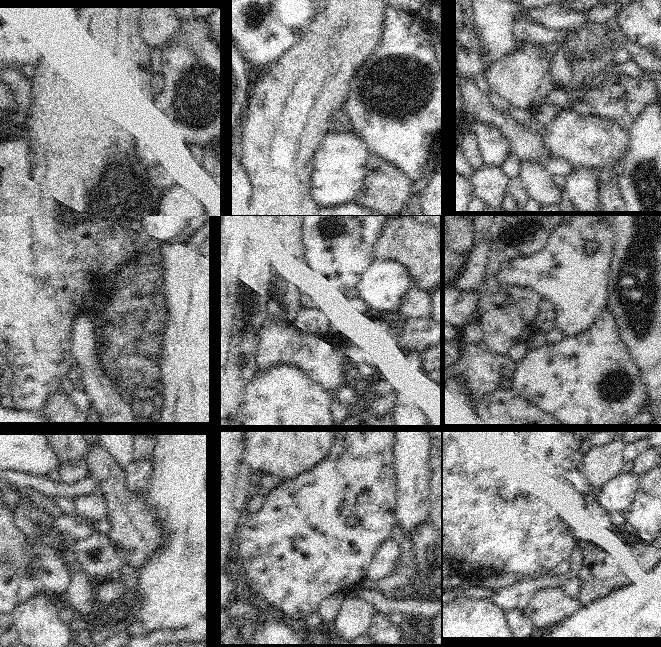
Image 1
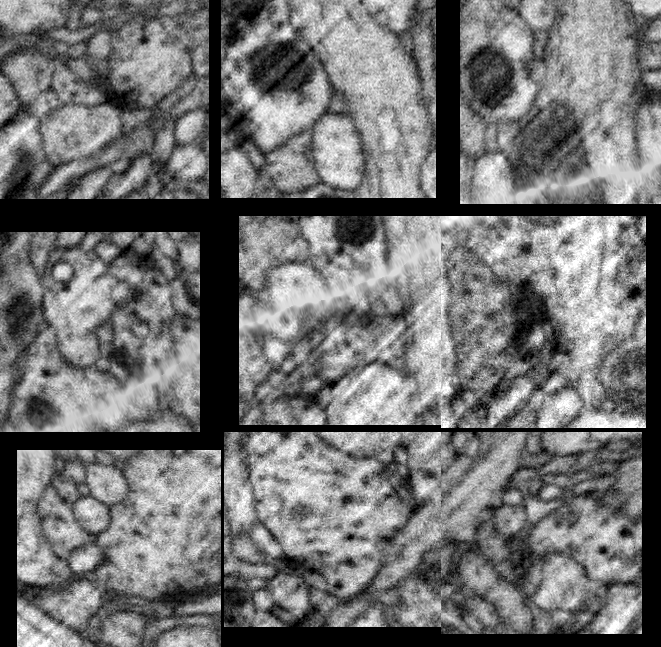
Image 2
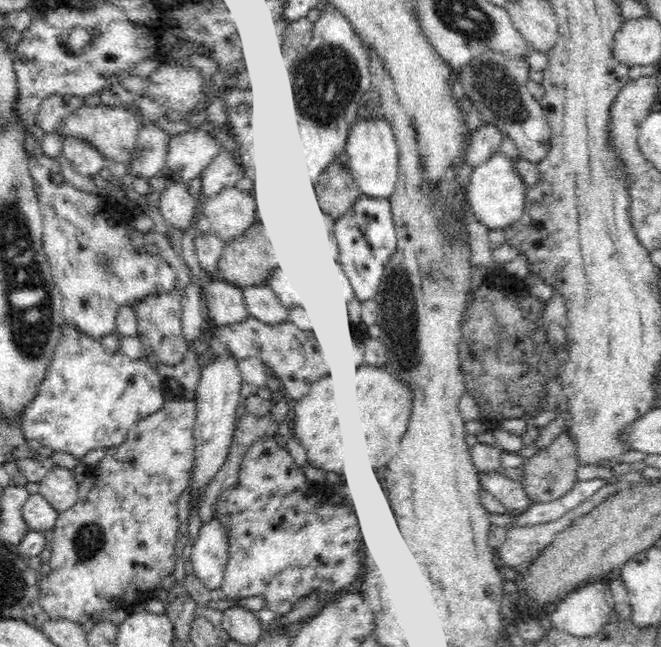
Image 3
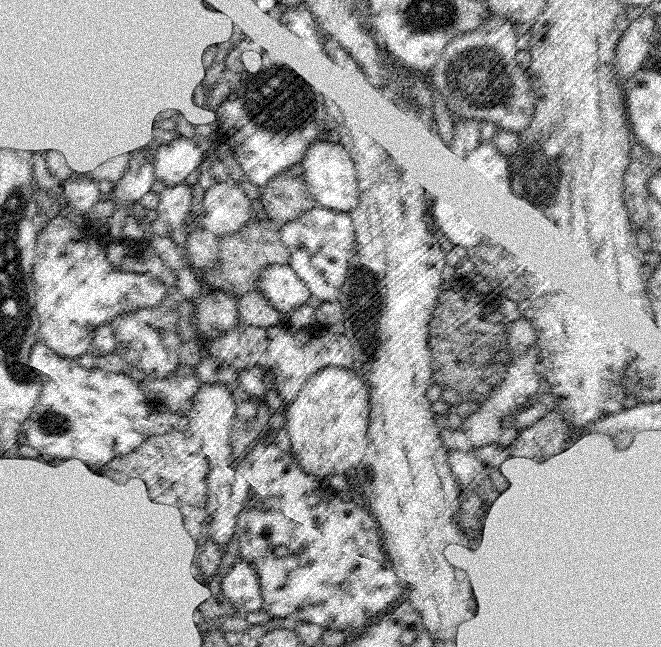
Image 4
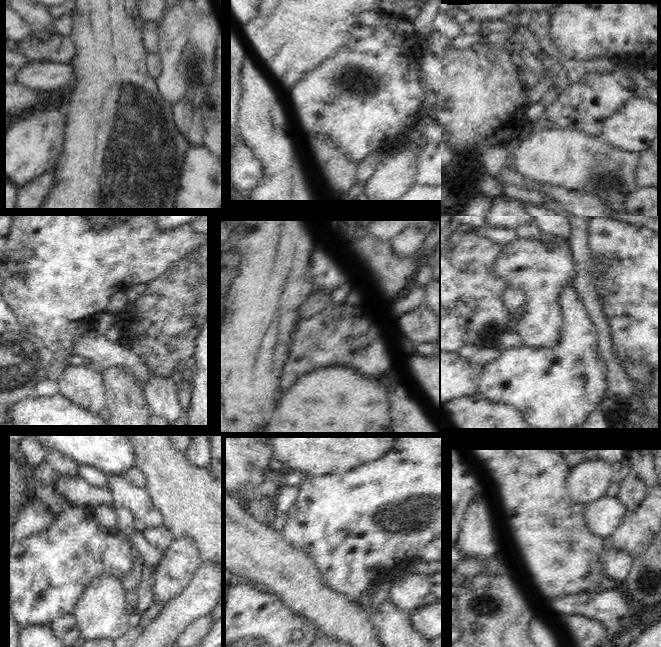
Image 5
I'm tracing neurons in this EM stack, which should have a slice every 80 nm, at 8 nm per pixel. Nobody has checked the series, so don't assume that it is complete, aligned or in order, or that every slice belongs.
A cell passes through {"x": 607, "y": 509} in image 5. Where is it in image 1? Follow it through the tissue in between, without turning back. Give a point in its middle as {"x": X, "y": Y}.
{"x": 616, "y": 496}

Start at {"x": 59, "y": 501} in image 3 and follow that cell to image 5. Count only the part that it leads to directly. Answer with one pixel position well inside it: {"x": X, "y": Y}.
{"x": 587, "y": 482}

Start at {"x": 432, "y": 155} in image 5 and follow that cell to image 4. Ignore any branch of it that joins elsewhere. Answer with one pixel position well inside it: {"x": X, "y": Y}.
{"x": 173, "y": 213}

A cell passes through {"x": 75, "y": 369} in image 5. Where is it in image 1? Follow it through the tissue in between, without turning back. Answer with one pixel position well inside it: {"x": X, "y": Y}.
{"x": 69, "y": 442}

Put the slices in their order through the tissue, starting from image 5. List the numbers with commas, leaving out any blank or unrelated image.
5, 2, 1, 4, 3

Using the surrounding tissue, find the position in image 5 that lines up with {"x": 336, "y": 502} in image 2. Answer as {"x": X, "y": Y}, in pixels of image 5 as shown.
{"x": 358, "y": 511}

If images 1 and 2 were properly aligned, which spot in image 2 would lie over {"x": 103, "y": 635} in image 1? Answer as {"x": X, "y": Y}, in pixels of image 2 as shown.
{"x": 500, "y": 604}

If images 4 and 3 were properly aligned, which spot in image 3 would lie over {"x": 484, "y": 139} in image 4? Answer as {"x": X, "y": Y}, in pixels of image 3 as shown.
{"x": 496, "y": 153}

